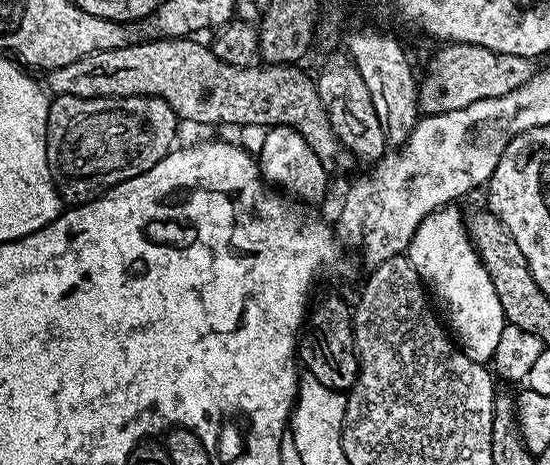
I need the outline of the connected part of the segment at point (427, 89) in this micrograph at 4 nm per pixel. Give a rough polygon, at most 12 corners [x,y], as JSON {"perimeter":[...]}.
{"perimeter":[[454,44],[418,84],[430,116],[505,96],[534,75],[526,56]]}

